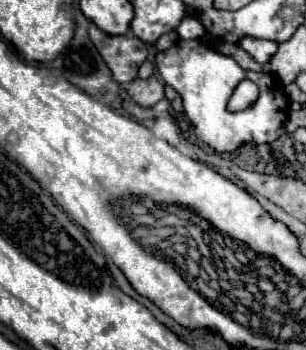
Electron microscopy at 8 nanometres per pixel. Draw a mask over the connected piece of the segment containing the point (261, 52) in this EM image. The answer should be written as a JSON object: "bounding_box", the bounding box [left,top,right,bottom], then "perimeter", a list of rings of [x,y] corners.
{"bounding_box":[240,38,276,64],"perimeter":[[[242,38],[240,40],[240,46],[260,64],[266,64],[270,62],[272,54],[276,52],[276,42],[272,40],[260,40],[260,38]]]}

